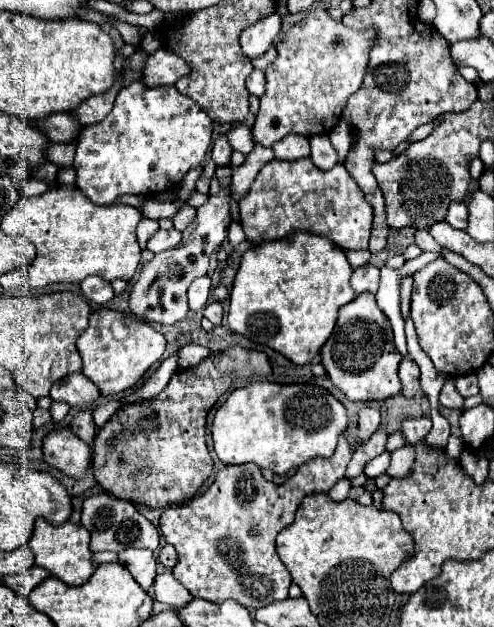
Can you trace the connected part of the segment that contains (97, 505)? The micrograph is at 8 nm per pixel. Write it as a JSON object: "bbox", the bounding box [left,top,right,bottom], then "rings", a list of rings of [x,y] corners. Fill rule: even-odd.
{"bbox":[82,492,160,552],"rings":[[[106,492],[84,500],[82,526],[92,534],[92,542],[90,542],[92,552],[100,552],[100,550],[120,552],[124,548],[146,548],[154,552],[160,546],[158,530],[136,510],[136,506],[130,500],[112,498]]]}

